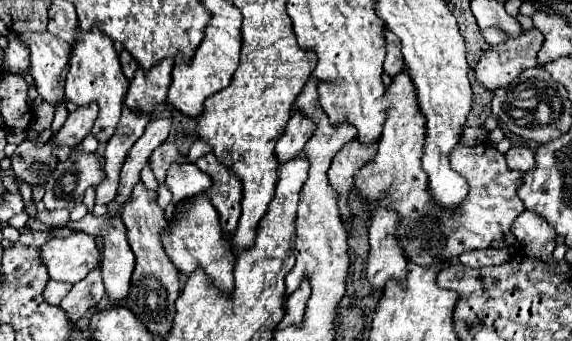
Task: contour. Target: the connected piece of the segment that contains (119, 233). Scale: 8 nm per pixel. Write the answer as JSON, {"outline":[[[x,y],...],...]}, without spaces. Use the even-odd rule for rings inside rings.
{"outline":[[[87,213],[81,221],[69,221],[67,227],[85,231],[89,235],[103,235],[103,255],[105,257],[101,259],[101,271],[103,271],[105,291],[107,291],[111,303],[121,303],[129,293],[129,281],[131,281],[133,269],[135,269],[135,257],[133,257],[133,251],[131,251],[131,247],[127,243],[127,229],[125,229],[123,221],[119,217],[117,219],[107,219],[105,215],[95,217],[95,215]]]}

